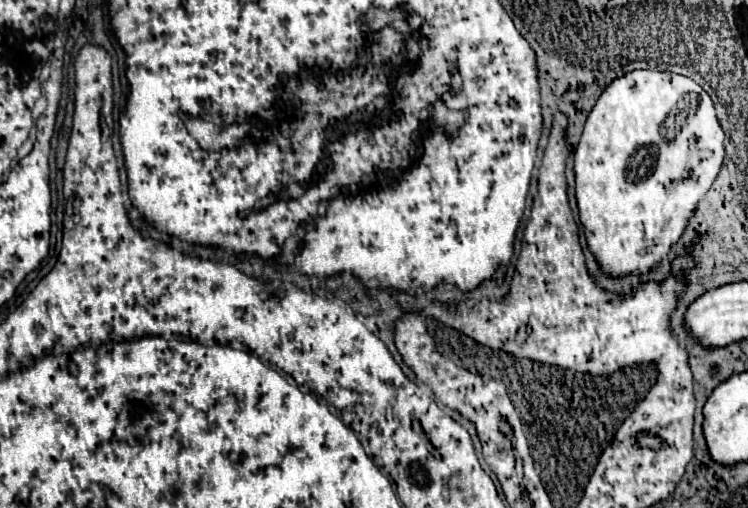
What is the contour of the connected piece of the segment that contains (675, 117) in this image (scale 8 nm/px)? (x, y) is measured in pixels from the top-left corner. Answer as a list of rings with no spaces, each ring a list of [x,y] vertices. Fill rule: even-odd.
[[[634,70],[628,72],[624,78],[614,80],[614,84],[610,84],[610,88],[606,88],[606,92],[602,92],[602,96],[598,98],[596,106],[592,108],[580,144],[576,148],[576,202],[578,202],[578,212],[580,212],[580,222],[584,226],[584,236],[588,242],[588,250],[594,254],[598,266],[602,272],[614,276],[614,278],[622,278],[628,274],[648,274],[650,270],[654,270],[662,258],[670,252],[670,248],[682,238],[686,226],[688,226],[688,218],[694,214],[698,202],[704,198],[704,194],[710,190],[714,178],[720,172],[722,160],[724,160],[724,132],[718,124],[718,118],[714,114],[714,106],[710,96],[690,78],[686,76],[678,76],[678,74],[670,74],[670,72],[658,72],[658,70]]]

